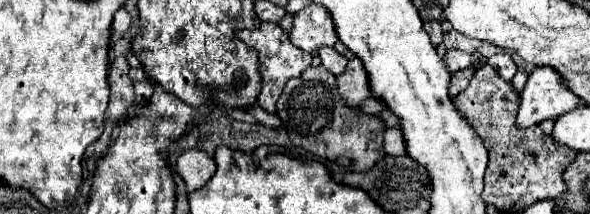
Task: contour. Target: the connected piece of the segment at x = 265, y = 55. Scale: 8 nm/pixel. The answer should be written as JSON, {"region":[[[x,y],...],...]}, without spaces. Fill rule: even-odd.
{"region":[[[260,23],[260,27],[256,29],[238,29],[236,37],[244,41],[248,47],[258,51],[258,71],[262,77],[262,91],[258,95],[258,105],[268,113],[276,113],[276,101],[282,95],[284,83],[292,77],[298,77],[302,69],[306,69],[312,63],[312,55],[292,45],[288,33],[278,23]]]}

